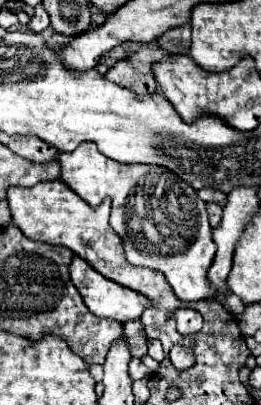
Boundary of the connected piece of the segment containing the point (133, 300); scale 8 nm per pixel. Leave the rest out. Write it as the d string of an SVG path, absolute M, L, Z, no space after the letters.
M74 255L72 263L70 263L70 279L74 283L74 287L78 289L78 293L82 295L86 307L98 315L98 317L110 317L110 319L116 319L120 323L126 323L126 321L132 321L132 319L138 319L144 309L150 305L150 299L144 297L142 293L138 291L130 291L106 277L102 277L100 273L96 273L84 259L80 259L78 255Z

